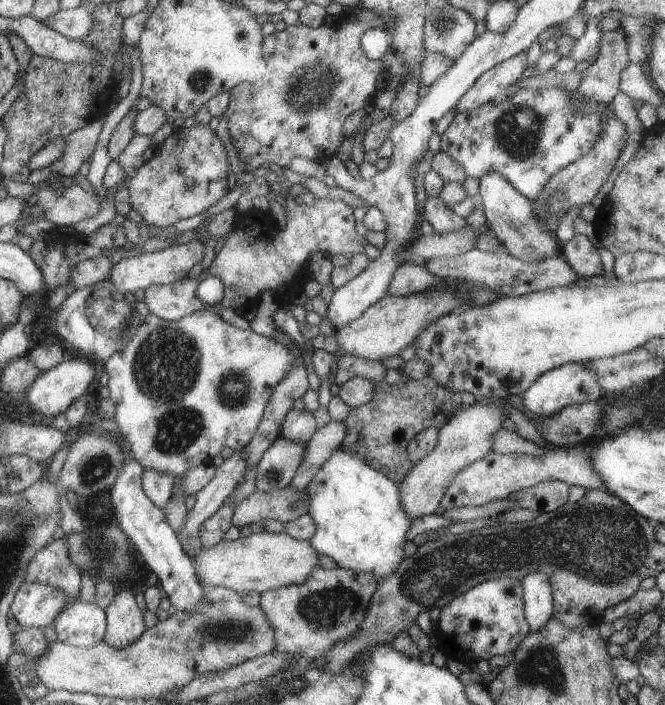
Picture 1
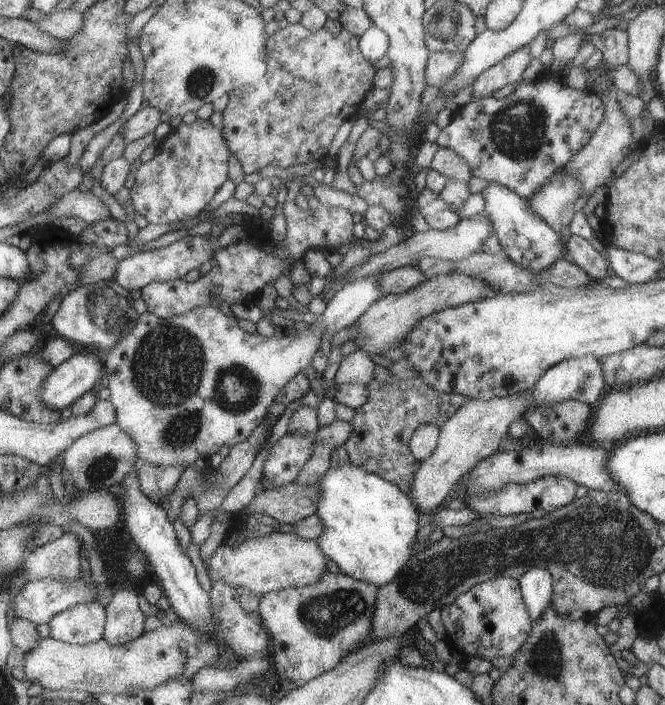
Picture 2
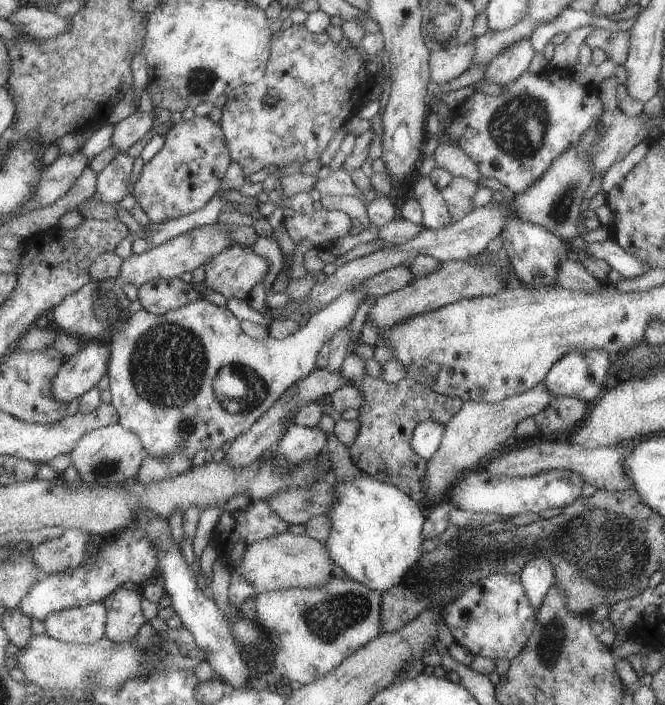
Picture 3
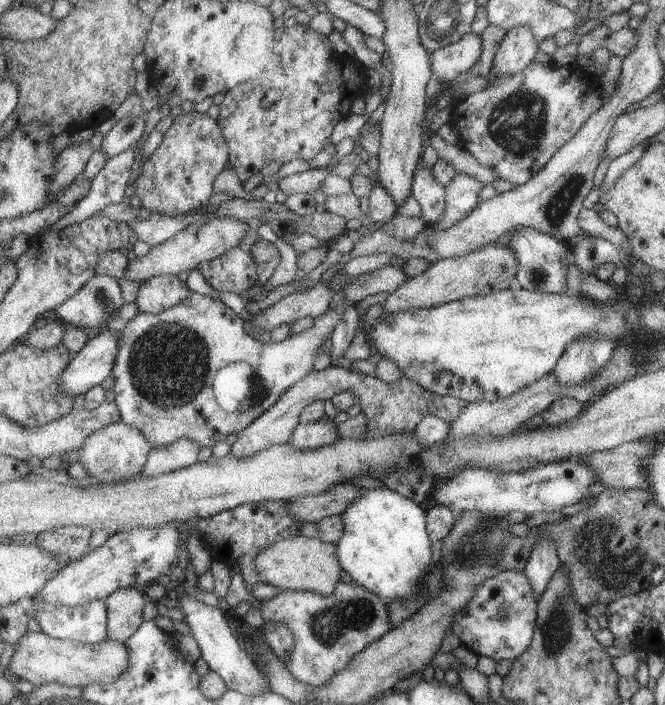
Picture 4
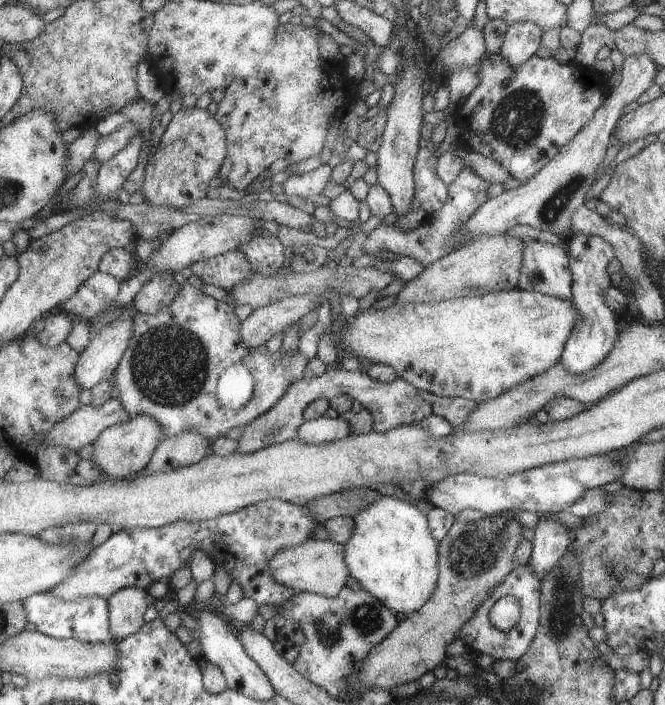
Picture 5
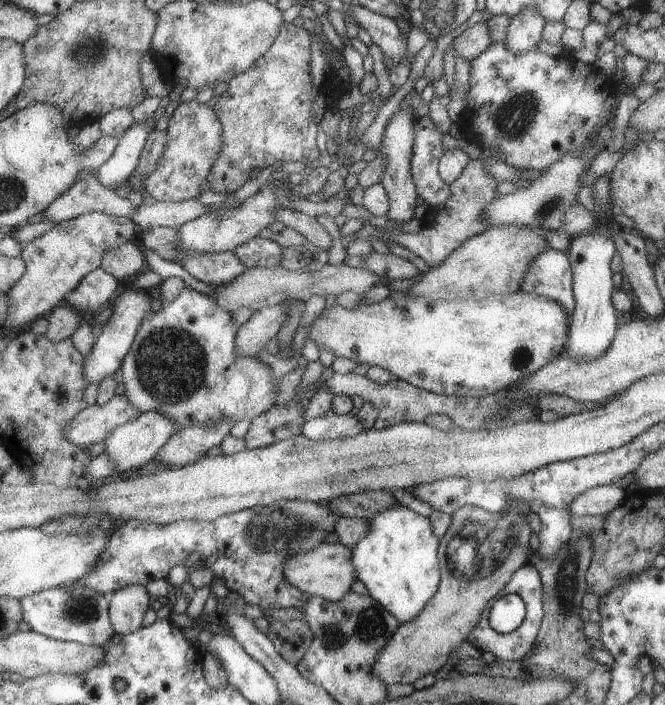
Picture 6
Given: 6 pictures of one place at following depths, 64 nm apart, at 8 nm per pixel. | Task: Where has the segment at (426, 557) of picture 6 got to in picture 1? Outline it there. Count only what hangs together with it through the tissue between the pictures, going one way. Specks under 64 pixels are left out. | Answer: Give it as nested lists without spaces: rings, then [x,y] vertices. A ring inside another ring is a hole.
[[[337,446],[303,491],[309,498],[307,514],[315,521],[315,533],[311,536],[309,544],[317,554],[331,558],[335,561],[336,567],[351,572],[369,572],[377,579],[387,578],[395,571],[399,562],[403,560],[403,542],[405,542],[403,536],[406,536],[407,530],[411,527],[411,521],[401,510],[398,486],[389,477],[371,468],[359,456]]]

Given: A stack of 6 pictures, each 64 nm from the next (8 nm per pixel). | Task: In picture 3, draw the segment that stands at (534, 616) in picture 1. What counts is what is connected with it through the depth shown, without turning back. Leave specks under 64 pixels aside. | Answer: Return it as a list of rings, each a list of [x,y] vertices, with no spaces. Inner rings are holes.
[[[533,557],[518,574],[524,586],[524,592],[532,607],[536,608],[545,599],[548,588],[554,582],[553,565],[541,557]]]

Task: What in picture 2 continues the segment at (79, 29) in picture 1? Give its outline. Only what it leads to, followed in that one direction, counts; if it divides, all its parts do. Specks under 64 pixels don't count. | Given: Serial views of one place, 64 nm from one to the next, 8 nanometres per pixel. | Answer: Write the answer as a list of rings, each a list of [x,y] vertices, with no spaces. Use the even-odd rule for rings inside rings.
[[[29,6],[18,17],[32,22],[41,32],[61,41],[73,36],[83,22],[82,13],[71,9],[53,10],[43,14]]]

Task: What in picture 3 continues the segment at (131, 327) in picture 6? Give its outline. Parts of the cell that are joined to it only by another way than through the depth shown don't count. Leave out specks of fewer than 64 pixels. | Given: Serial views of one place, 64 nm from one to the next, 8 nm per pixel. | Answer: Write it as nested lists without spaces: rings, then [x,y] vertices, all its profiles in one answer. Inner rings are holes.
[[[109,340],[89,341],[70,357],[65,358],[59,372],[54,376],[51,384],[50,395],[58,401],[68,403],[73,398],[78,398],[95,387],[97,382],[108,372],[108,361],[110,360]]]

